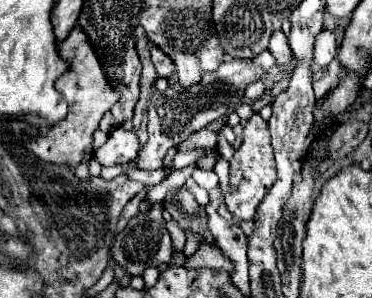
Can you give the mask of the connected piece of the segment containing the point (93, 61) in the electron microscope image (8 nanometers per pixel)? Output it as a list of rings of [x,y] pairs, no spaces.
[[[80,27],[72,29],[72,33],[68,33],[68,37],[60,43],[60,53],[64,59],[68,57],[68,61],[72,63],[70,73],[62,75],[56,81],[56,89],[68,99],[68,115],[64,121],[50,127],[46,135],[36,137],[36,141],[28,141],[28,147],[42,161],[50,161],[56,165],[70,165],[72,169],[76,169],[76,165],[82,161],[84,151],[92,149],[92,133],[98,129],[102,115],[112,109],[112,105],[120,99],[120,95],[108,83],[104,65],[96,53],[96,49],[92,49],[92,41],[88,41],[88,37],[84,37],[84,31]]]

